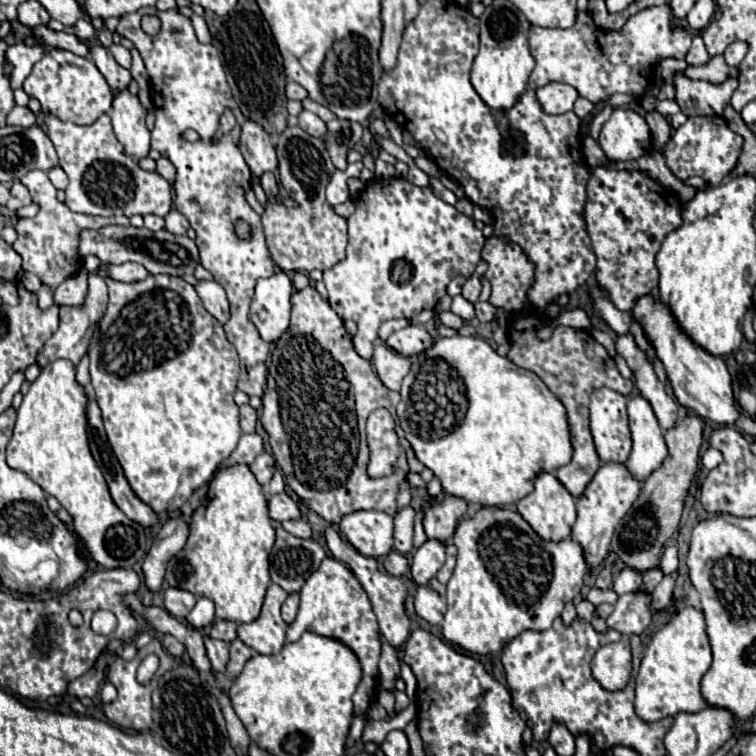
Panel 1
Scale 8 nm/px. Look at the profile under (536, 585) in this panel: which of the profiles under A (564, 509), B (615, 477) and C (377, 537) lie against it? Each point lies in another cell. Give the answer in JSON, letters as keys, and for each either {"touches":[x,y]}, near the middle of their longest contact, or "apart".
{"A":{"touches":[535,530]},"B":{"touches":[581,550]},"C":"apart"}

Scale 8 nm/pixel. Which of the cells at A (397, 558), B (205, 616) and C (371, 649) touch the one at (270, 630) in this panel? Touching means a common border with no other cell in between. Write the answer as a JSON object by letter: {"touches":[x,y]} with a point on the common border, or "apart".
{"A":"apart","B":"apart","C":{"touches":[286,633]}}

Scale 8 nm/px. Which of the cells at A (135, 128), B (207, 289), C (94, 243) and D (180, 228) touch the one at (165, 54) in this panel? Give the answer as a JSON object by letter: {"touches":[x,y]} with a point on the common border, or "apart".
{"A":{"touches":[150,137]},"B":{"touches":[226,298]},"C":{"touches":[198,252]},"D":{"touches":[183,215]}}

